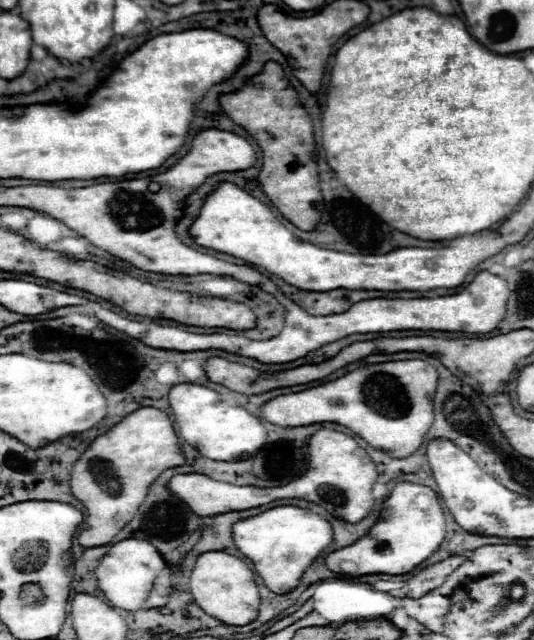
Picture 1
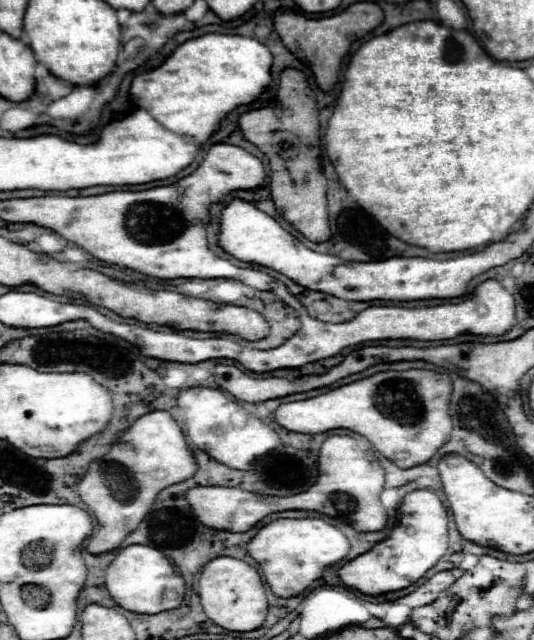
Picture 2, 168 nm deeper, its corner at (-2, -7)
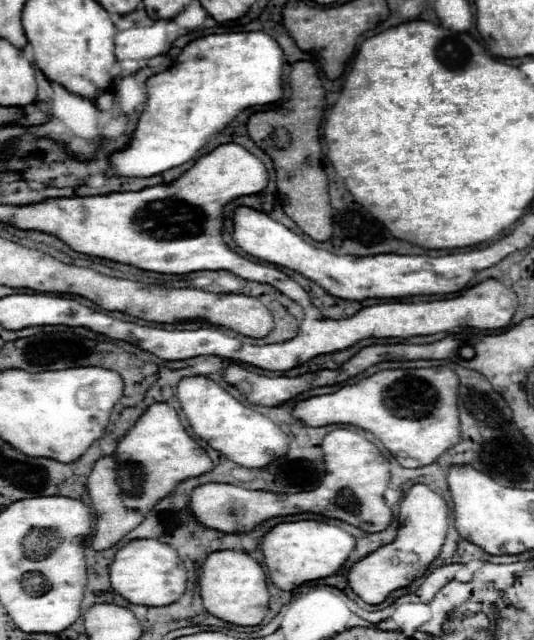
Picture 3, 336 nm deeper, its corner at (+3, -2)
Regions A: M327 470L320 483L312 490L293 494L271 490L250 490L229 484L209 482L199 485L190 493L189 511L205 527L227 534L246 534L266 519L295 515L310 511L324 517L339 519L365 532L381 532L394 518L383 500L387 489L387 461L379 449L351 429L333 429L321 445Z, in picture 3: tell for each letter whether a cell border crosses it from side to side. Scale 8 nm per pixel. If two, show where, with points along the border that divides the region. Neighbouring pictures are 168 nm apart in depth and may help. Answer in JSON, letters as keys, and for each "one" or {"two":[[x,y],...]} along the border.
{"A":"one"}

